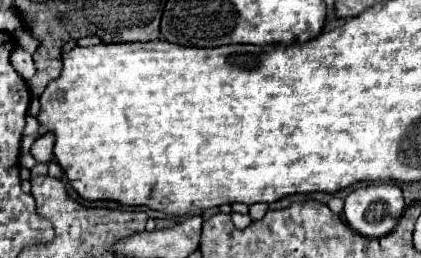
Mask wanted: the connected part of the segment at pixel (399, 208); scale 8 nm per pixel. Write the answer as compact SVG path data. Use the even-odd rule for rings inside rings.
M396 183L358 187L344 199L346 223L364 237L384 237L404 213L402 191Z

